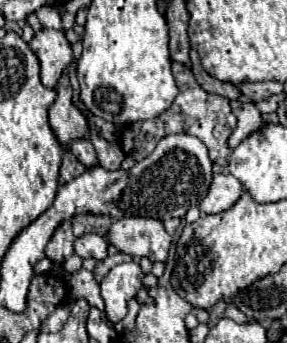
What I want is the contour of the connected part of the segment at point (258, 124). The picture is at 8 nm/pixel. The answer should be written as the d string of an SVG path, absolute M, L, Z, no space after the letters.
M231 101L231 109L237 115L237 129L233 131L233 135L229 137L227 145L229 149L235 149L247 135L251 135L253 131L261 129L264 125L261 119L261 113L257 111L257 107L253 103L241 103L241 101Z

